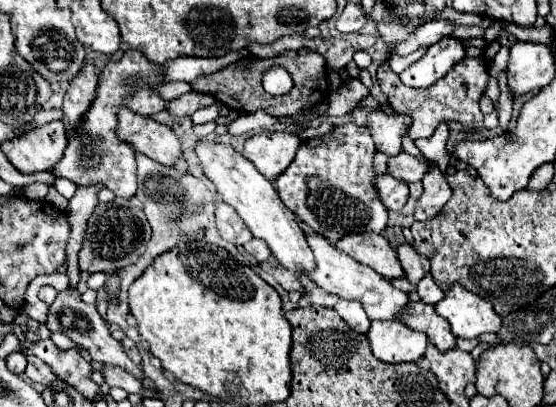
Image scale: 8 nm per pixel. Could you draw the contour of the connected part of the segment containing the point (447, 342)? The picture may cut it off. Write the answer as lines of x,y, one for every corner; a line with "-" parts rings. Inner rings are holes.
409,303
409,307
405,307
401,311
399,317
407,327
413,327
415,331
427,333
429,341
439,347
439,351
449,351
455,349
455,341
457,337
449,331
449,323
445,323
445,319
441,319
441,315
435,313
433,305
427,303

